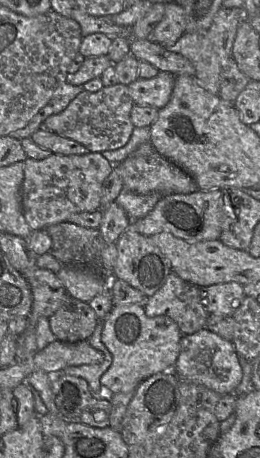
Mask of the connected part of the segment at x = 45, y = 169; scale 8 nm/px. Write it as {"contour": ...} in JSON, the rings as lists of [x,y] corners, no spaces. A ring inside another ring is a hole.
{"contour":[[[89,152],[83,155],[52,153],[42,160],[28,157],[24,165],[24,181],[21,189],[22,212],[31,231],[45,230],[50,225],[68,221],[69,217],[75,213],[99,210],[103,184],[113,170],[112,163],[98,152]]]}

